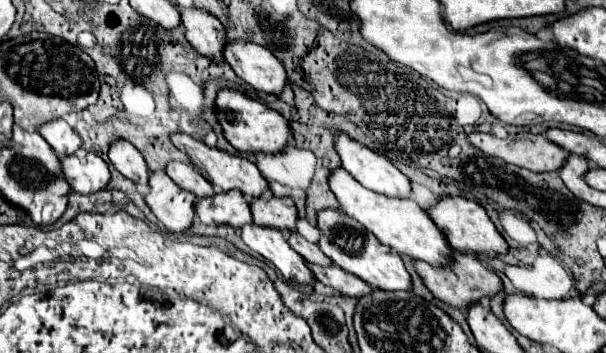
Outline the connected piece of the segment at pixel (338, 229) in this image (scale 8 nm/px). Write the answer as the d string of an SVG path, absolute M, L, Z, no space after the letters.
M333 209L321 211L319 213L319 229L321 229L319 247L341 269L361 277L373 289L377 289L377 287L383 291L411 291L413 289L411 275L407 273L401 255L397 251L393 251L391 247L381 245L375 239L375 235L365 231L365 227L361 223L355 223L355 219L351 219L343 211L333 211Z

